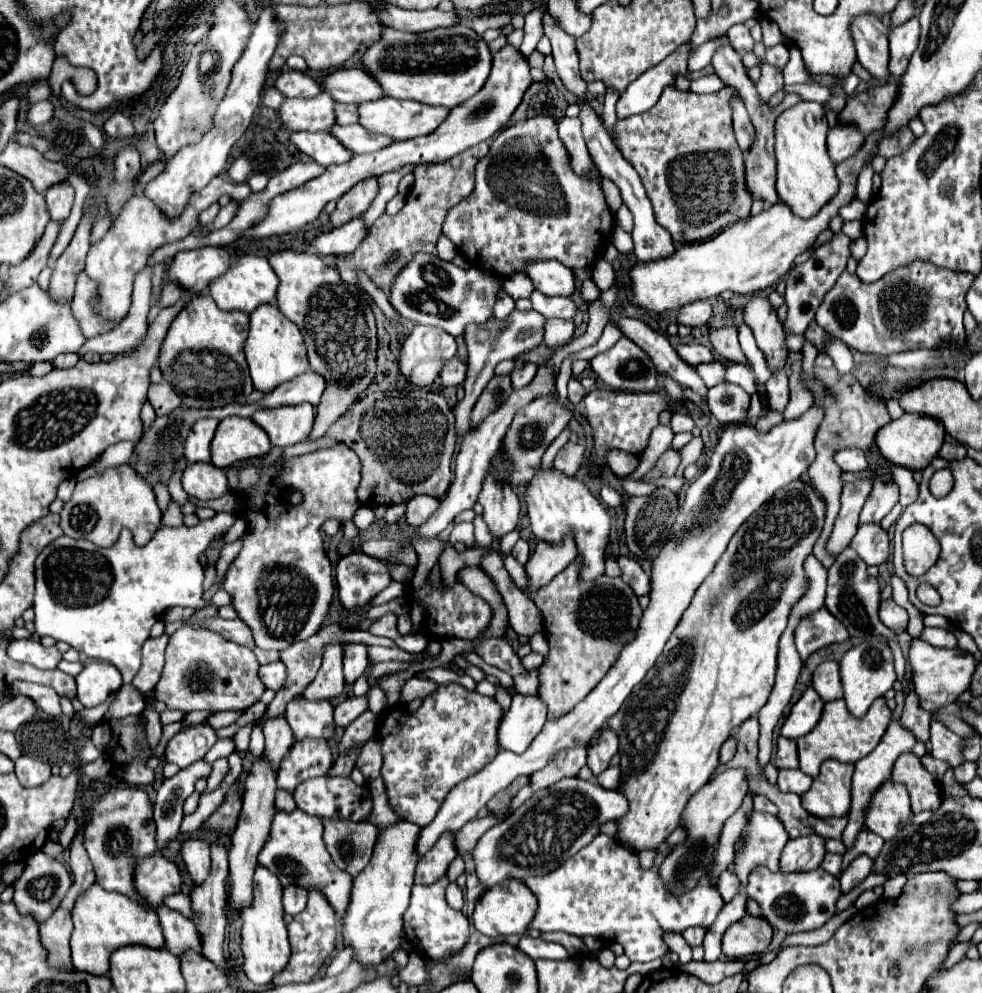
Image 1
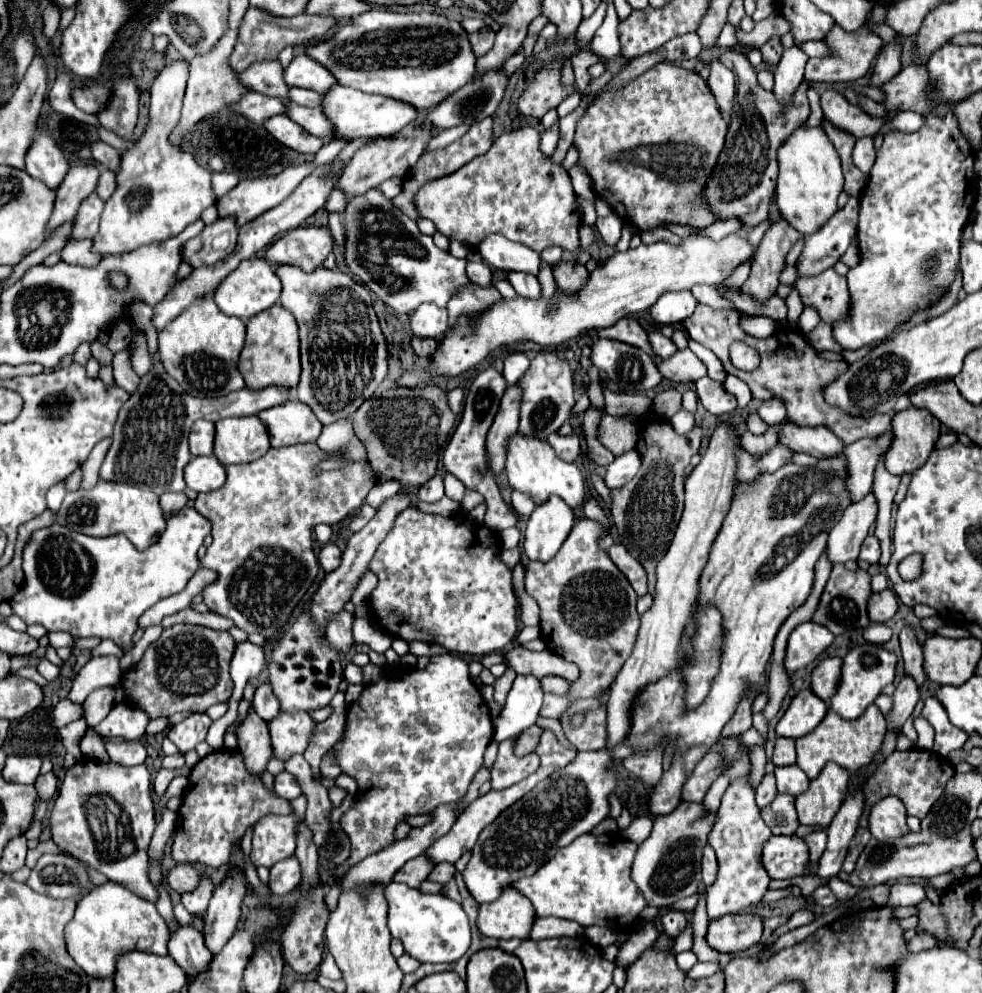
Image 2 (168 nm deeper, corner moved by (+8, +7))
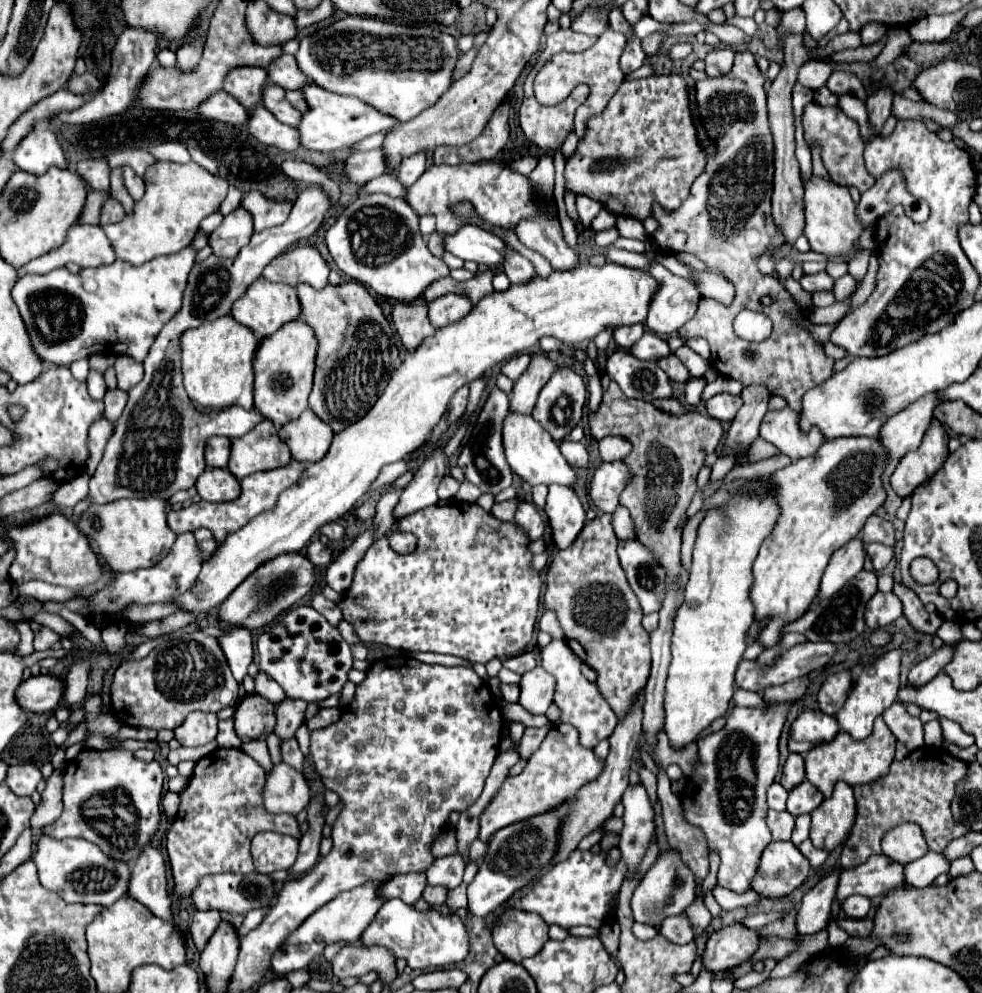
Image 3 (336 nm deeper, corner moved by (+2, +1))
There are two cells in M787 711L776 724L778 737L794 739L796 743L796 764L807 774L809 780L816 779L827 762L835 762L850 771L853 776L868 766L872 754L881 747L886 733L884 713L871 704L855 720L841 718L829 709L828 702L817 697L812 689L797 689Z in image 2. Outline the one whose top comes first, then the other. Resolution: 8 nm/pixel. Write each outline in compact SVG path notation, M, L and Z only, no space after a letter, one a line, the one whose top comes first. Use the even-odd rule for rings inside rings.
M797 689L787 711L776 724L778 737L797 739L818 727L829 709L828 702L817 697L812 689Z
M871 704L860 717L855 720L841 718L835 711L828 709L825 718L813 731L794 739L796 743L796 764L807 774L809 780L816 779L827 762L835 762L850 771L853 776L859 770L868 766L872 754L881 747L886 733L884 713L877 705Z

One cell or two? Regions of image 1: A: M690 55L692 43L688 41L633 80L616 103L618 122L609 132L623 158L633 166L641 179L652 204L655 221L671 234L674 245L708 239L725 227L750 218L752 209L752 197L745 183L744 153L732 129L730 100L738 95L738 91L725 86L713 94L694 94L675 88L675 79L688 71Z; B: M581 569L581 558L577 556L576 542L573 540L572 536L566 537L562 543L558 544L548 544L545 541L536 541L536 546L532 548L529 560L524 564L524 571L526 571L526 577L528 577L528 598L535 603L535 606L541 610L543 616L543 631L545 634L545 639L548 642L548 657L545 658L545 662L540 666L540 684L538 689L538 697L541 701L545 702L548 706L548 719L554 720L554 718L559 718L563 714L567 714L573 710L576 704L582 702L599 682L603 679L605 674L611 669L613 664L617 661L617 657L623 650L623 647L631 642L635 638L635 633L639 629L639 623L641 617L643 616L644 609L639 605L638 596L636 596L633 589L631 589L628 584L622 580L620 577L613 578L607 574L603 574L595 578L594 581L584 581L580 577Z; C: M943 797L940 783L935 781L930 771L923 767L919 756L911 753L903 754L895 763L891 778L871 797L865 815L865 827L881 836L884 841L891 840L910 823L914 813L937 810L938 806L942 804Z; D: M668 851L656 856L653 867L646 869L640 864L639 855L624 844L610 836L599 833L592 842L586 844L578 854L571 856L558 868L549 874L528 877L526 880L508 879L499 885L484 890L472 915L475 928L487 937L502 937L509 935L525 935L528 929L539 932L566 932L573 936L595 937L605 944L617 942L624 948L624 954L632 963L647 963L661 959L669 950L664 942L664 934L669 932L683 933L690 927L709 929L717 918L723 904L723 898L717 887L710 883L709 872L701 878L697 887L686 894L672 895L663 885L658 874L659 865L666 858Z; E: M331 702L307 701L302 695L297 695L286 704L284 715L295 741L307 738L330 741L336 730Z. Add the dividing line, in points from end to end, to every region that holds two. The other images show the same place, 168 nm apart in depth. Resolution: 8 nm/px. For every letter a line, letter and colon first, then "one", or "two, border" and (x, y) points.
A: two, border (673, 85), (668, 85), (649, 109), (618, 119)
B: two, border (577, 556), (545, 585), (529, 592)
C: two, border (890, 778), (893, 782), (900, 782), (906, 788), (910, 808), (914, 812)
D: two, border (524, 881), (537, 902), (535, 913), (527, 926), (528, 928)
E: one

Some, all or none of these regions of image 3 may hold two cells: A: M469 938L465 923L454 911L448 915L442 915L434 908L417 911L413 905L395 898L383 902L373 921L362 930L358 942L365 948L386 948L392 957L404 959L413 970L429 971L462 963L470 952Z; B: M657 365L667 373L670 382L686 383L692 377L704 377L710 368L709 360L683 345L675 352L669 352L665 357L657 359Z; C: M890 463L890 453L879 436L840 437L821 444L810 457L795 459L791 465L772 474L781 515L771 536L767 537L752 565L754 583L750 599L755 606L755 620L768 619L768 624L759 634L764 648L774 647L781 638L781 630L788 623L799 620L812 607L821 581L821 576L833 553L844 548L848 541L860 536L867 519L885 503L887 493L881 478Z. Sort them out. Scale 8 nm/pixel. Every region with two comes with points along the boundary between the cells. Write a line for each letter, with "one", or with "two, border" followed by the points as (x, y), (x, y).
A: one
B: two, border (674, 352), (682, 364), (690, 375)
C: one

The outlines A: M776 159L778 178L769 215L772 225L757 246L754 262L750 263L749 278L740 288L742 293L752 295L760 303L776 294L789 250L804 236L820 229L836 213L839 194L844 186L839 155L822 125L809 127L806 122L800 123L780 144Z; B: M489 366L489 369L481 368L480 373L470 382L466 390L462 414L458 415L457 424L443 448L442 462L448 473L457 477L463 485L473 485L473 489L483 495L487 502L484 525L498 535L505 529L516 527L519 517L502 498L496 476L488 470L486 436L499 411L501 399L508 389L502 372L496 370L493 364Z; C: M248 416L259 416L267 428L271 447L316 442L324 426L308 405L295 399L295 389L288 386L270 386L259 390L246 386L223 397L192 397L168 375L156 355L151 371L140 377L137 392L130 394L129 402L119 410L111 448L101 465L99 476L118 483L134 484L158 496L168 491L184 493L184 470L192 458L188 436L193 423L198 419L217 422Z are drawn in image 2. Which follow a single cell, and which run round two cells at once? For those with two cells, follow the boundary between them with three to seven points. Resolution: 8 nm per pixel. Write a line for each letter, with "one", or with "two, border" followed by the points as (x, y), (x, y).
A: two, border (775, 203), (780, 216), (800, 231), (803, 236)
B: one
C: two, border (294, 399), (289, 399), (283, 403), (263, 409), (258, 415)

